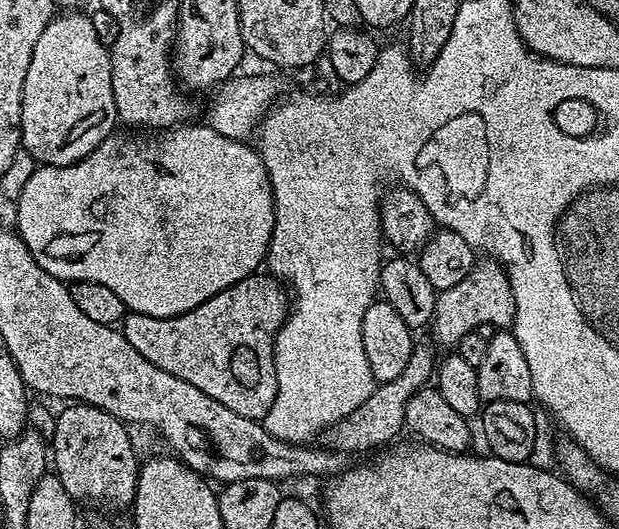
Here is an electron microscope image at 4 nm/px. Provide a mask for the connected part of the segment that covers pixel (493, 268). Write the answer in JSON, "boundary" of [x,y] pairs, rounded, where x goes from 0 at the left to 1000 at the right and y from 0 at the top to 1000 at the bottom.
{"boundary":[[[775,490],[763,503],[759,520],[746,527],[746,535],[733,535],[733,543],[706,552],[704,586],[695,609],[700,637],[696,643],[706,654],[721,650],[724,614],[821,618],[826,616],[829,603],[830,561],[824,550],[824,531],[814,503],[800,490],[790,490],[790,493]]]}

